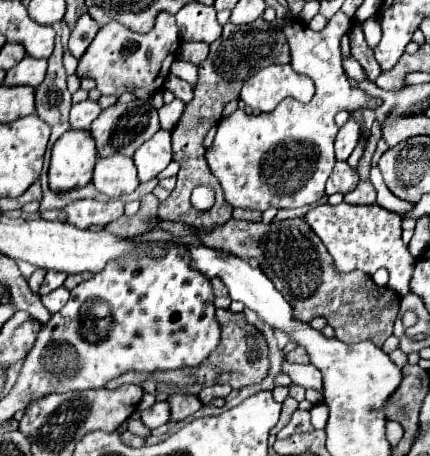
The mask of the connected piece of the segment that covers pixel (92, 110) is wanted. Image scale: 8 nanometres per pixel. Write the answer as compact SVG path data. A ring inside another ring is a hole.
M87 99L87 101L81 101L81 103L75 103L73 107L71 107L71 127L73 129L89 129L91 127L91 123L99 117L99 113L101 113L101 107L99 107L99 103L97 101L91 101L91 99Z

